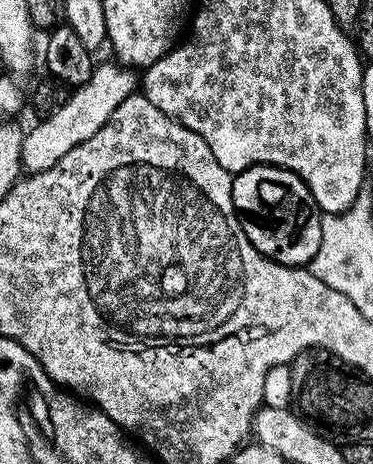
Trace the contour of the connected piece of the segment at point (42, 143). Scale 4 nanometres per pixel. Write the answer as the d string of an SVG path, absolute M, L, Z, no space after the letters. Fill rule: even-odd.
M114 61L96 65L91 79L83 86L76 86L70 91L67 102L60 101L50 114L46 115L32 130L28 129L23 136L23 157L24 171L36 174L42 170L53 168L65 152L73 152L77 144L85 144L93 132L97 132L117 112L117 104L136 93L137 74L134 69ZM112 62L112 63L111 63ZM115 65L115 66L114 66Z

